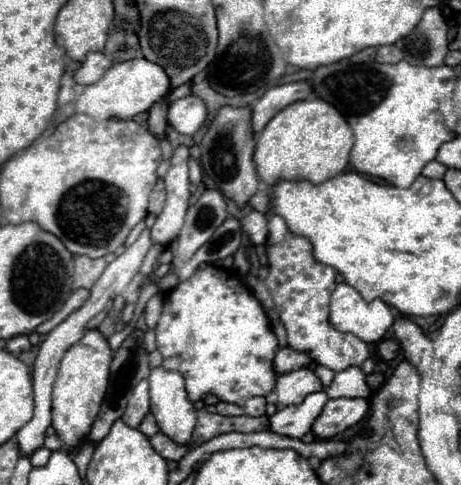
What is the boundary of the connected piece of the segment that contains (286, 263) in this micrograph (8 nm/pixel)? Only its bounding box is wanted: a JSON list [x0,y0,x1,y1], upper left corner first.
[266,214,368,372]

